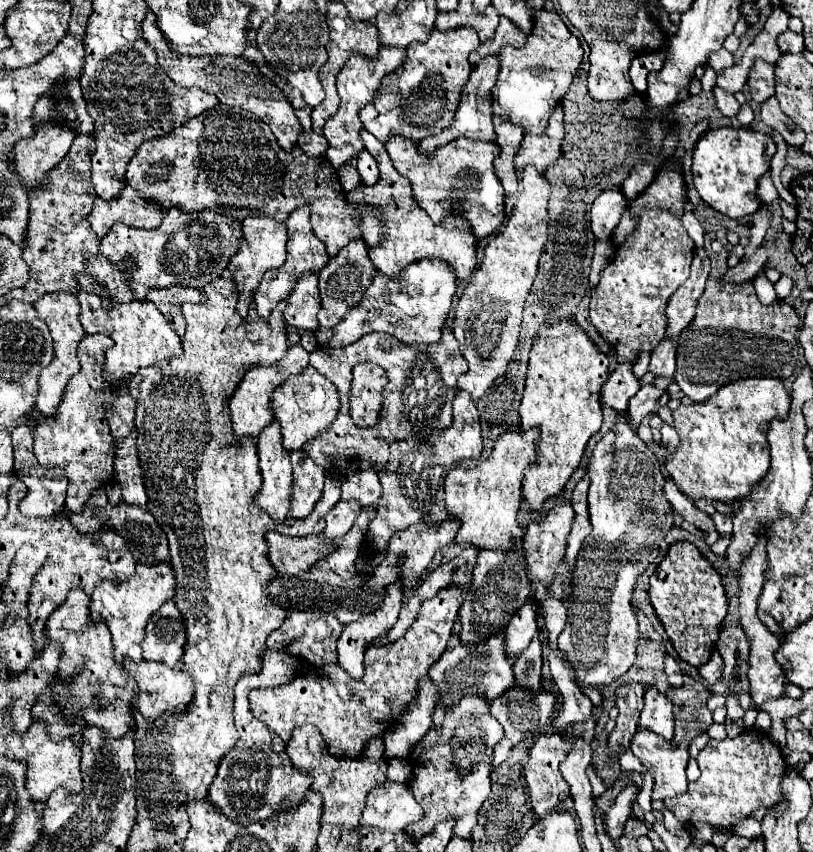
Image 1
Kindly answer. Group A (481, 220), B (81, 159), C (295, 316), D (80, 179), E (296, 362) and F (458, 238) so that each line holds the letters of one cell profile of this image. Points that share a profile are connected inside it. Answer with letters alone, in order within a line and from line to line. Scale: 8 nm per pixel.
A
B D
C
E
F

